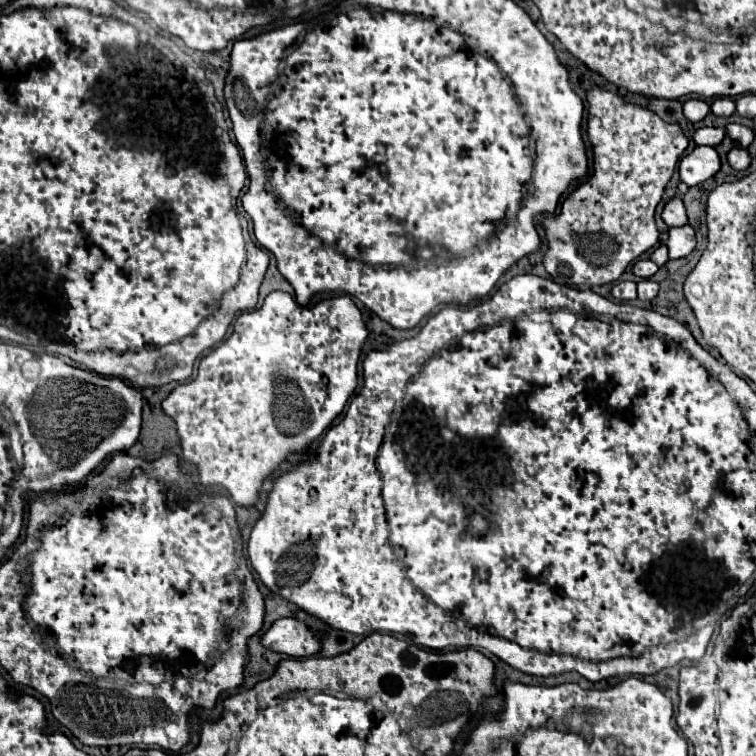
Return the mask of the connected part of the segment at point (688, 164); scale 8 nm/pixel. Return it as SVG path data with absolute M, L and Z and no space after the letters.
M697 146L691 154L687 154L679 162L679 174L681 180L687 186L697 186L705 182L707 178L715 176L721 168L721 158L715 148L711 146Z

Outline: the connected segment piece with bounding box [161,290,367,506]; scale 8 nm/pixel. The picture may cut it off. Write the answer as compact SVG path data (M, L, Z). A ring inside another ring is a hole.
M277 290L265 298L259 310L243 312L235 320L233 334L201 358L197 378L177 386L161 404L163 412L177 422L183 458L199 468L201 484L223 486L235 504L253 506L261 482L273 474L291 452L305 454L307 444L319 438L341 414L357 386L357 362L365 340L367 328L359 308L349 296L333 296L317 304L299 306L291 294ZM281 376L289 380L283 390L277 388Z

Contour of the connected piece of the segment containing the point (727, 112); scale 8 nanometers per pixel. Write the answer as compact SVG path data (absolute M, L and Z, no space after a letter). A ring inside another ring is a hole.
M717 98L711 104L711 112L717 116L731 116L735 112L735 100L731 98Z

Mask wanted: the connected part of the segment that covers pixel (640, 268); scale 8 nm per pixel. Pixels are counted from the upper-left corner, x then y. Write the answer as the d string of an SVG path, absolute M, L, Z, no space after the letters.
M639 260L633 266L633 274L639 276L639 278L651 278L657 270L659 270L659 266L655 262L651 262L651 260Z

